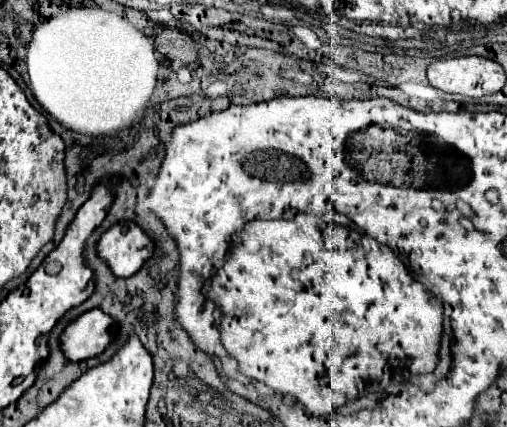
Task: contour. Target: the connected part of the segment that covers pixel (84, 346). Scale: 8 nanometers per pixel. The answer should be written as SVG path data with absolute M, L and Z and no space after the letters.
M102 309L86 311L76 321L72 321L68 325L68 329L64 331L64 335L62 335L62 349L64 349L66 357L70 361L84 361L84 359L90 359L94 355L100 355L114 341L114 337L116 337L116 333L112 331L114 327L116 327L114 317L108 315L108 313L104 313Z

